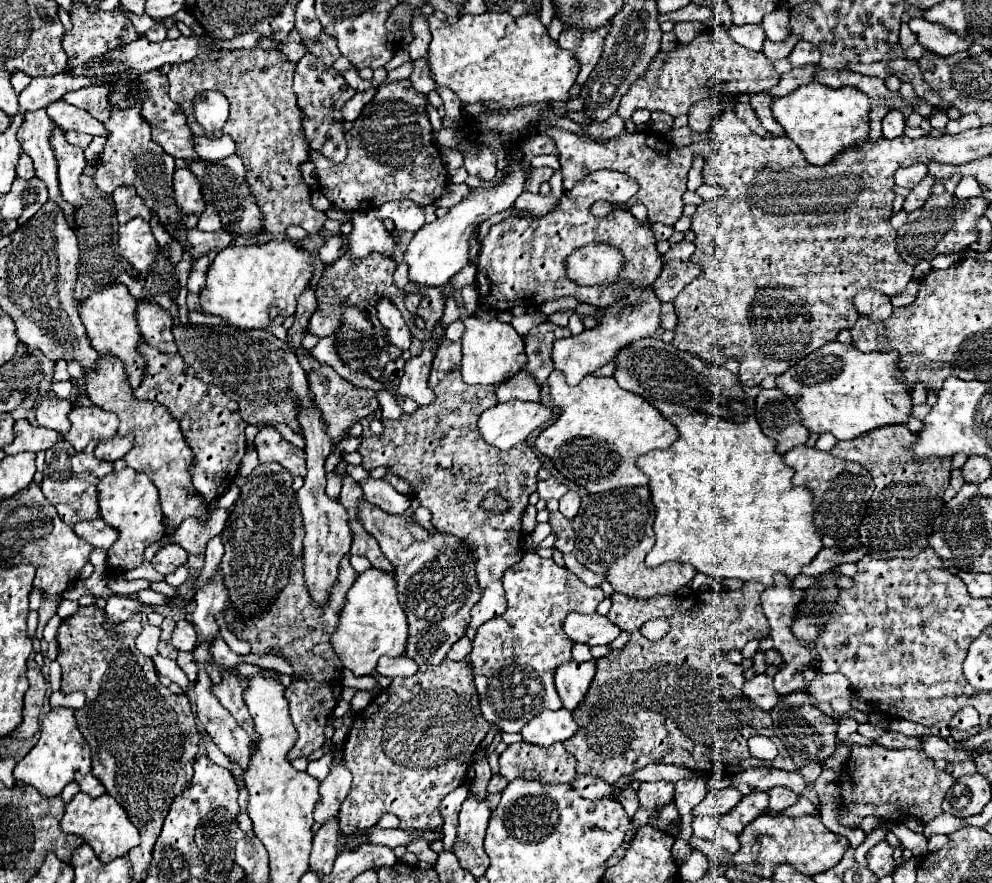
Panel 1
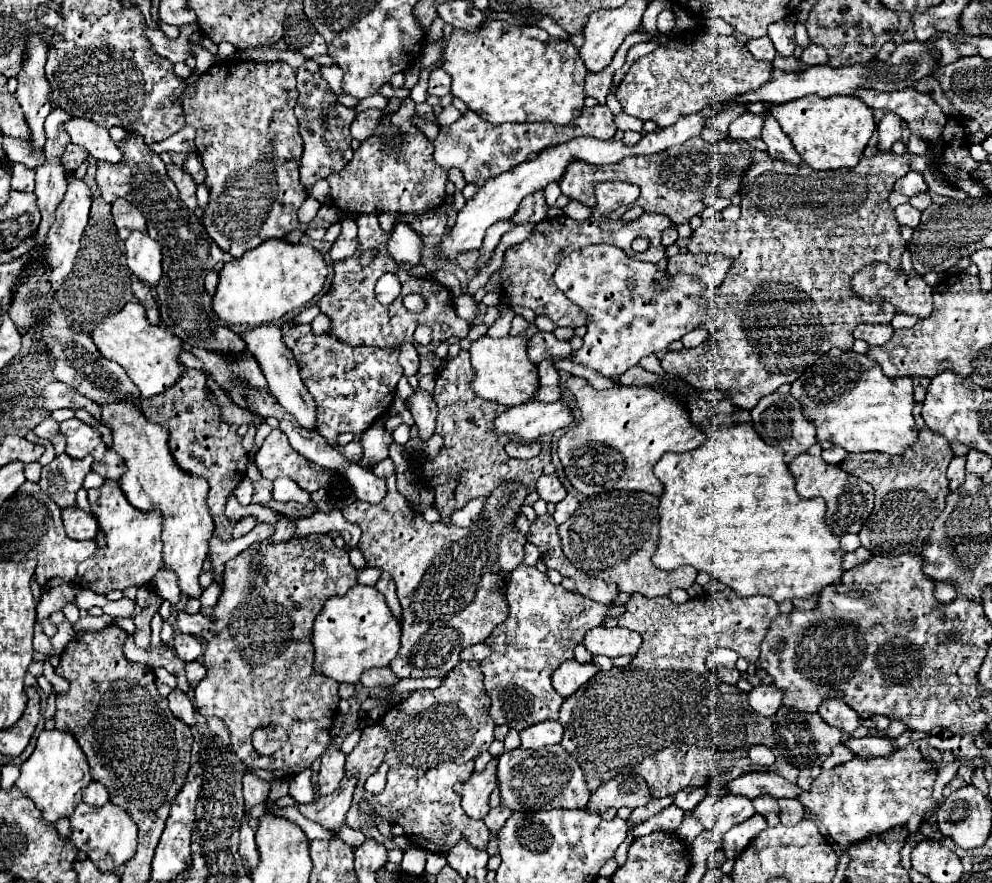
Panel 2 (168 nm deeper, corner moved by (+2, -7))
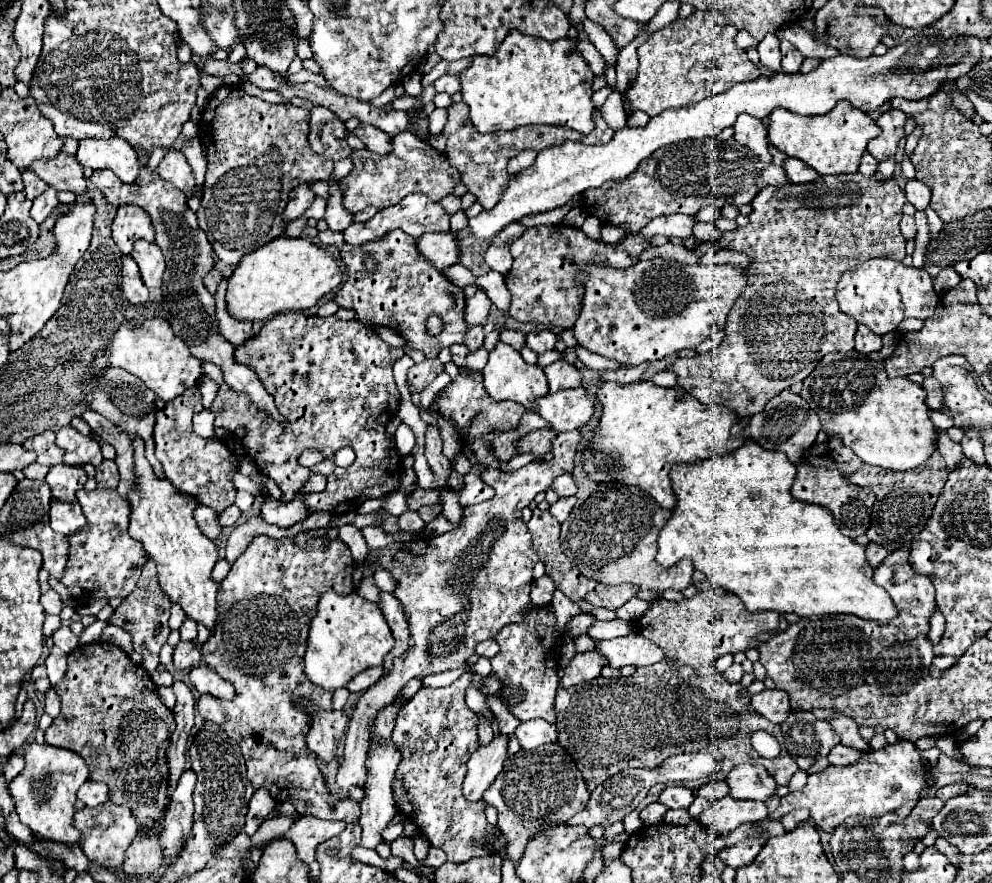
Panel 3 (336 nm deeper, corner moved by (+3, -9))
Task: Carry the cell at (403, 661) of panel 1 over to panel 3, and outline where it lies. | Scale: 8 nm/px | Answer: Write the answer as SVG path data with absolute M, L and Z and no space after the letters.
M372 667L372 669L366 669L362 673L358 673L356 677L352 677L346 685L346 689L350 693L364 693L366 689L370 689L370 685L374 685L378 679L382 677L382 667Z

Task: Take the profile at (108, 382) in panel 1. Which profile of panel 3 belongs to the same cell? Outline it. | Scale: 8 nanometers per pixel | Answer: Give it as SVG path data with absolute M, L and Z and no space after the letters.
M136 437L134 439L134 461L136 461L136 489L130 493L130 537L140 541L156 561L158 567L158 583L162 593L172 603L178 603L188 619L202 623L208 631L214 631L214 623L218 617L216 611L216 593L218 583L212 579L212 569L216 565L218 547L202 535L198 525L194 525L194 509L196 497L174 493L174 485L168 479L158 479L144 457L144 445Z

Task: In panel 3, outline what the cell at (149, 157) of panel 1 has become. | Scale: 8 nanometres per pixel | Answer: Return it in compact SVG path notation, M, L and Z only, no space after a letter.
M146 167L140 169L140 179L134 185L126 185L124 181L118 181L118 177L114 177L114 173L110 173L106 169L94 171L90 181L104 193L108 203L112 203L114 207L130 203L130 205L142 207L150 215L152 225L156 229L156 243L164 251L166 265L168 265L166 273L164 273L164 287L162 287L164 307L170 315L170 325L172 325L174 333L188 343L190 353L194 357L198 357L200 361L216 363L224 373L224 381L234 391L248 393L256 407L270 411L270 415L276 421L284 421L280 417L278 409L274 407L274 397L270 393L266 393L260 379L256 377L256 373L250 367L234 361L234 345L230 341L226 341L218 331L216 317L214 317L214 297L202 285L204 275L214 267L216 255L206 239L206 233L196 223L196 213L192 213L190 207L186 205L188 197L180 189L176 189L174 185L162 181L158 177L158 173L150 175Z

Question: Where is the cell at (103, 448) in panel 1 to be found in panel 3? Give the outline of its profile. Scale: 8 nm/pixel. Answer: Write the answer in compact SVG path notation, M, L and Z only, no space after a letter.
M102 461L102 465L96 467L96 483L98 487L116 489L118 487L118 467L114 461Z

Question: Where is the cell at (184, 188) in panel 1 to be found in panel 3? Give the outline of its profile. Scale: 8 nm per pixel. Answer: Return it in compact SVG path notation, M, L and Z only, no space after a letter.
M168 149L168 153L164 155L164 159L160 161L156 173L164 179L174 183L178 189L182 189L188 197L192 197L194 191L194 173L192 167L188 165L186 157L182 155L182 151L176 149Z

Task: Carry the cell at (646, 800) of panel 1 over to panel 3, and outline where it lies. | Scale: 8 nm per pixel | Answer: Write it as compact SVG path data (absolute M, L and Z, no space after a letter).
M652 803L652 805L648 805L646 809L640 811L640 817L642 817L644 823L660 823L666 811L668 809L662 803Z

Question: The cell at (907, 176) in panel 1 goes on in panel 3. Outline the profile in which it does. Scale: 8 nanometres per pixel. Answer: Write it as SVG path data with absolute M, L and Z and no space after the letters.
M912 179L912 181L906 181L906 187L904 187L904 193L906 193L906 199L918 209L918 211L924 211L928 205L930 205L930 187Z

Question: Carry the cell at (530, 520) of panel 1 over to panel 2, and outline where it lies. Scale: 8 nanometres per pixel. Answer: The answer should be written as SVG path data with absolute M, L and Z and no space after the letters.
M481 497L469 501L465 507L457 509L457 511L451 515L451 517L453 517L453 523L455 523L457 527L469 527L471 523L475 523L475 521L481 519L483 507L485 507L485 499L481 499Z

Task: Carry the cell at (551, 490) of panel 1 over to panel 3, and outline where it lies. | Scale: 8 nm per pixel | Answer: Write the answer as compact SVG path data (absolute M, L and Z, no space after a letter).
M564 473L562 477L556 477L556 481L554 481L552 487L556 489L556 493L560 497L570 497L570 495L576 495L576 491L578 491L576 481L574 481L574 477L570 473Z

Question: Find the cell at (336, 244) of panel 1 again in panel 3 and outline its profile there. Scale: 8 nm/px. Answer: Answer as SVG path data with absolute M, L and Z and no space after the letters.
M410 193L398 205L378 211L370 221L366 221L366 223L352 223L344 231L344 237L346 237L346 243L350 243L350 245L364 245L368 241L378 241L378 237L384 237L386 233L390 233L394 229L402 229L404 233L408 233L408 235L418 239L420 235L430 233L430 231L450 231L450 215L444 211L444 207L440 203L430 201L426 195Z

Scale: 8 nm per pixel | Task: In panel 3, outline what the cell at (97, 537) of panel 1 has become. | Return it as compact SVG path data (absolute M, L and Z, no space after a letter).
M54 501L50 503L50 527L58 533L70 535L84 527L86 517L78 503L66 503L66 501Z

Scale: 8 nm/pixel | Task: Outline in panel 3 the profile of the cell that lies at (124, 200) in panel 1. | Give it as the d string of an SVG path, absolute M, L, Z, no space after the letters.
M134 205L118 207L116 219L112 223L112 237L124 255L130 253L130 249L134 247L134 241L138 239L154 241L154 227L150 223L148 213Z

